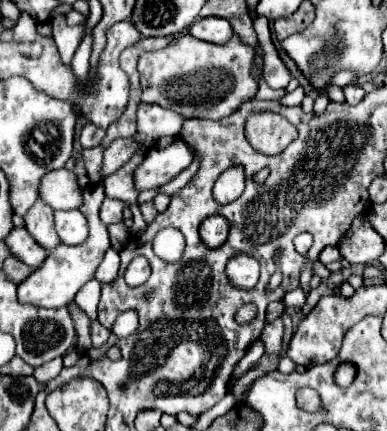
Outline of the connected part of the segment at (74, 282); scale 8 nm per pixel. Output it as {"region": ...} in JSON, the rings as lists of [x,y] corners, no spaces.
{"region":[[[88,184],[84,188],[84,198],[82,198],[82,204],[80,204],[78,210],[88,220],[88,230],[90,230],[88,238],[78,246],[68,246],[68,244],[56,246],[48,254],[44,264],[40,268],[36,268],[24,282],[20,282],[18,300],[22,304],[30,304],[30,306],[36,306],[36,308],[62,308],[70,300],[74,300],[76,292],[94,276],[104,252],[110,248],[108,228],[100,222],[100,216],[98,216],[98,210],[100,210],[100,204],[102,204],[104,198],[106,198],[106,194],[104,194],[102,184]]]}

